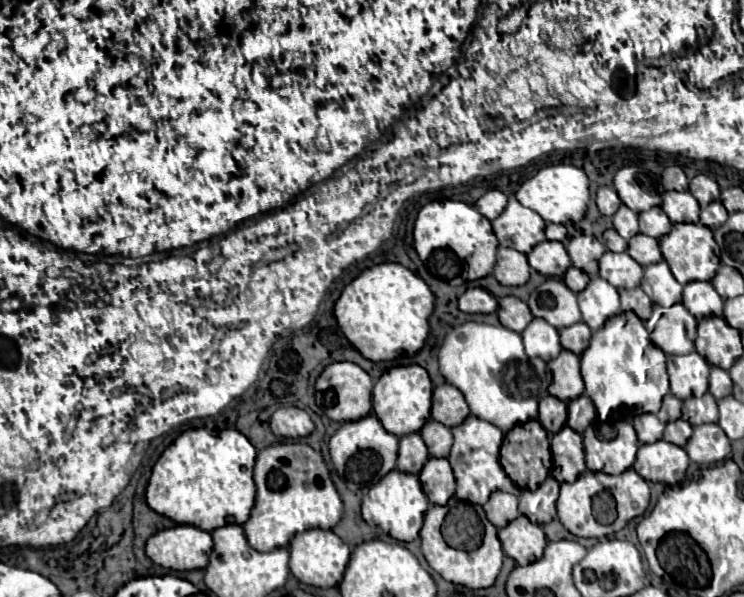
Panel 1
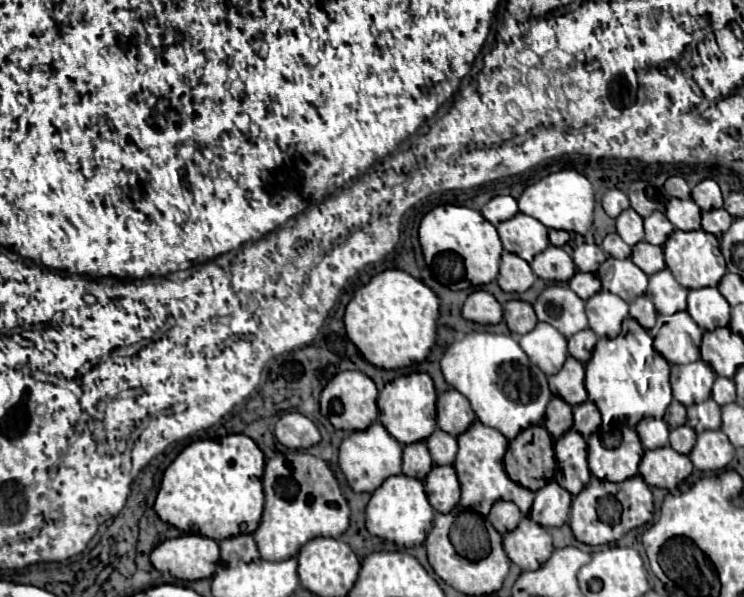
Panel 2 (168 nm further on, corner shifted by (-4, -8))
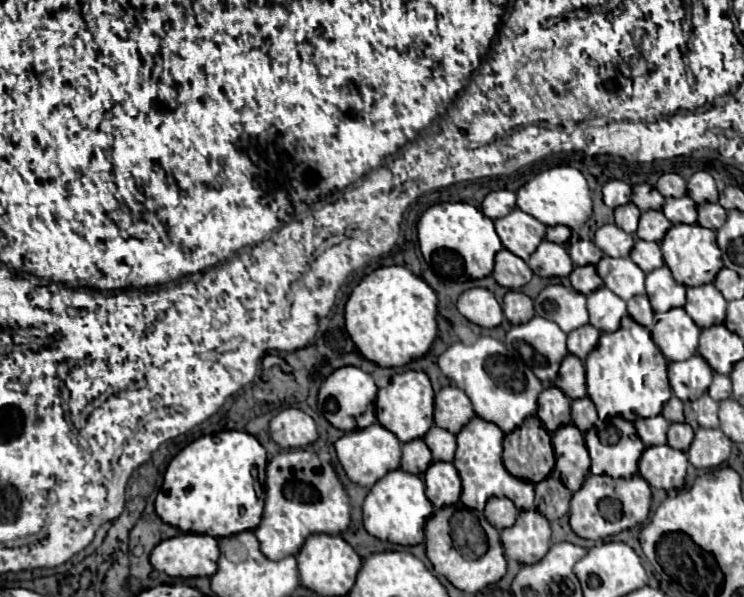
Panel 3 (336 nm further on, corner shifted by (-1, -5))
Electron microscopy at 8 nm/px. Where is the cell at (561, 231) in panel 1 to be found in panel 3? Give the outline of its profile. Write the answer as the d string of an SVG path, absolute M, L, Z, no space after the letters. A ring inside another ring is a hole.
M565 225L547 227L547 241L553 241L553 243L563 245L563 243L567 243L569 235L571 235L571 231L569 231L569 227L565 227Z

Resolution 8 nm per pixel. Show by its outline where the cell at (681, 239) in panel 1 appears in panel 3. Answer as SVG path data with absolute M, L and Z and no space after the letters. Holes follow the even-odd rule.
M697 223L695 225L673 225L661 241L661 251L663 251L663 259L667 267L671 269L675 281L687 287L713 283L715 275L723 267L721 249L717 247L717 241L715 241L715 231L703 229Z

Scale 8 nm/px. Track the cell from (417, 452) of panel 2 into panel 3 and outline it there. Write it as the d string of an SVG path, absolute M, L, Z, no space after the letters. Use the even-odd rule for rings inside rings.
M423 439L403 443L403 457L401 457L401 469L403 471L423 477L423 473L431 465L431 461L433 461L431 451L427 449Z

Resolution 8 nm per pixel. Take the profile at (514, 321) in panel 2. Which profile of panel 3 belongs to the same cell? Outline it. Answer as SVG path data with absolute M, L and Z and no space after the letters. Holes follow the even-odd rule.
M507 291L507 295L503 297L503 313L515 325L527 323L535 315L533 301L521 291Z

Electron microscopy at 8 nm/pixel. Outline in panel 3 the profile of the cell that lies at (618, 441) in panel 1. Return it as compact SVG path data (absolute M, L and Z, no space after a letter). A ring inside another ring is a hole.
M623 419L613 429L591 427L585 433L585 443L591 455L591 473L609 477L633 477L645 449L633 423Z

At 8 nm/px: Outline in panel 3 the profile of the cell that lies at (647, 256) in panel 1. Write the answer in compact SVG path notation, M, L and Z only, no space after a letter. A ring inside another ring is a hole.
M641 239L635 241L633 251L631 251L631 259L633 259L645 273L649 273L649 271L665 265L665 261L663 261L663 257L661 257L659 243L649 243L649 241L641 241Z

